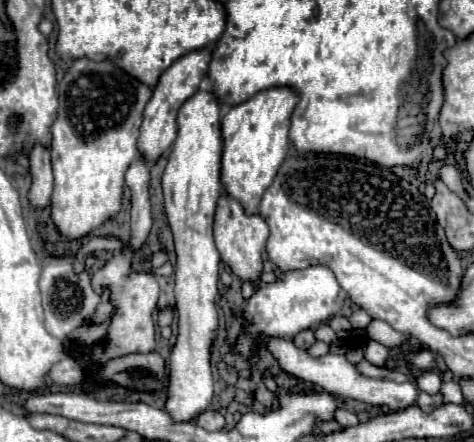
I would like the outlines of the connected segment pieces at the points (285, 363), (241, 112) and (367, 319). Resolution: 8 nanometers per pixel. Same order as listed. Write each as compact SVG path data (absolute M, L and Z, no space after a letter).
M260 336L264 348L278 360L280 368L286 370L288 374L304 380L304 382L310 382L310 384L316 384L332 394L340 394L344 398L354 398L354 400L360 400L360 402L366 402L366 404L388 404L392 410L402 410L402 408L408 408L414 404L418 392L414 388L414 384L410 382L392 382L392 380L386 380L386 378L364 378L352 362L348 362L348 358L344 354L326 354L326 356L320 356L320 358L312 358L308 356L304 350L296 348L292 340L286 340L286 338L272 338L272 336Z
M274 86L258 92L250 100L236 104L222 116L224 158L222 158L222 188L236 198L246 214L256 214L264 190L272 184L282 160L290 148L290 118L298 106L298 94L288 86Z
M358 308L358 310L354 310L352 314L350 314L350 324L352 324L352 328L366 328L370 322L372 322L372 316L364 310L364 308Z

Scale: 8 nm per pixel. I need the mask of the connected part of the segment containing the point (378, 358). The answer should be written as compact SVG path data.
M370 338L365 340L362 349L365 359L377 367L384 366L384 363L389 357L388 348Z

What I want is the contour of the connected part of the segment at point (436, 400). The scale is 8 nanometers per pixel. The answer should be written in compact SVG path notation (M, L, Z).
M420 392L416 404L424 410L424 412L432 412L436 406L442 404L442 396L436 394L436 396L430 396L426 392Z

